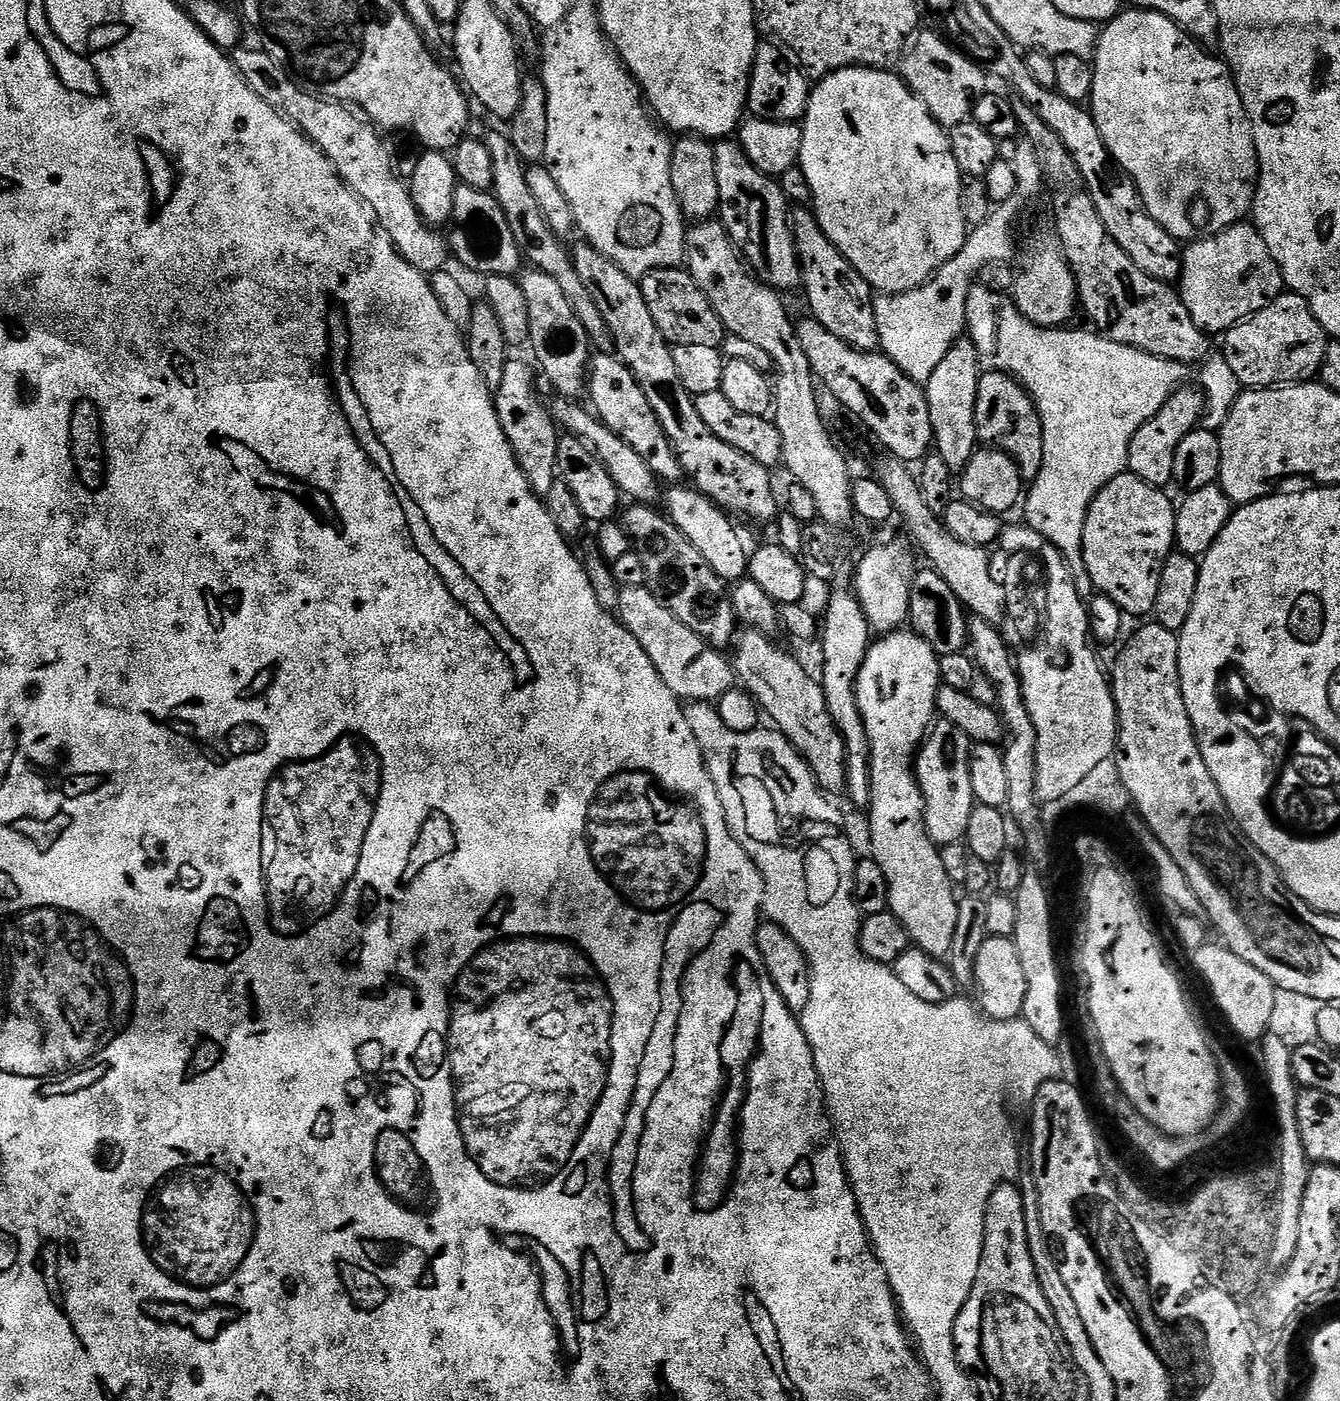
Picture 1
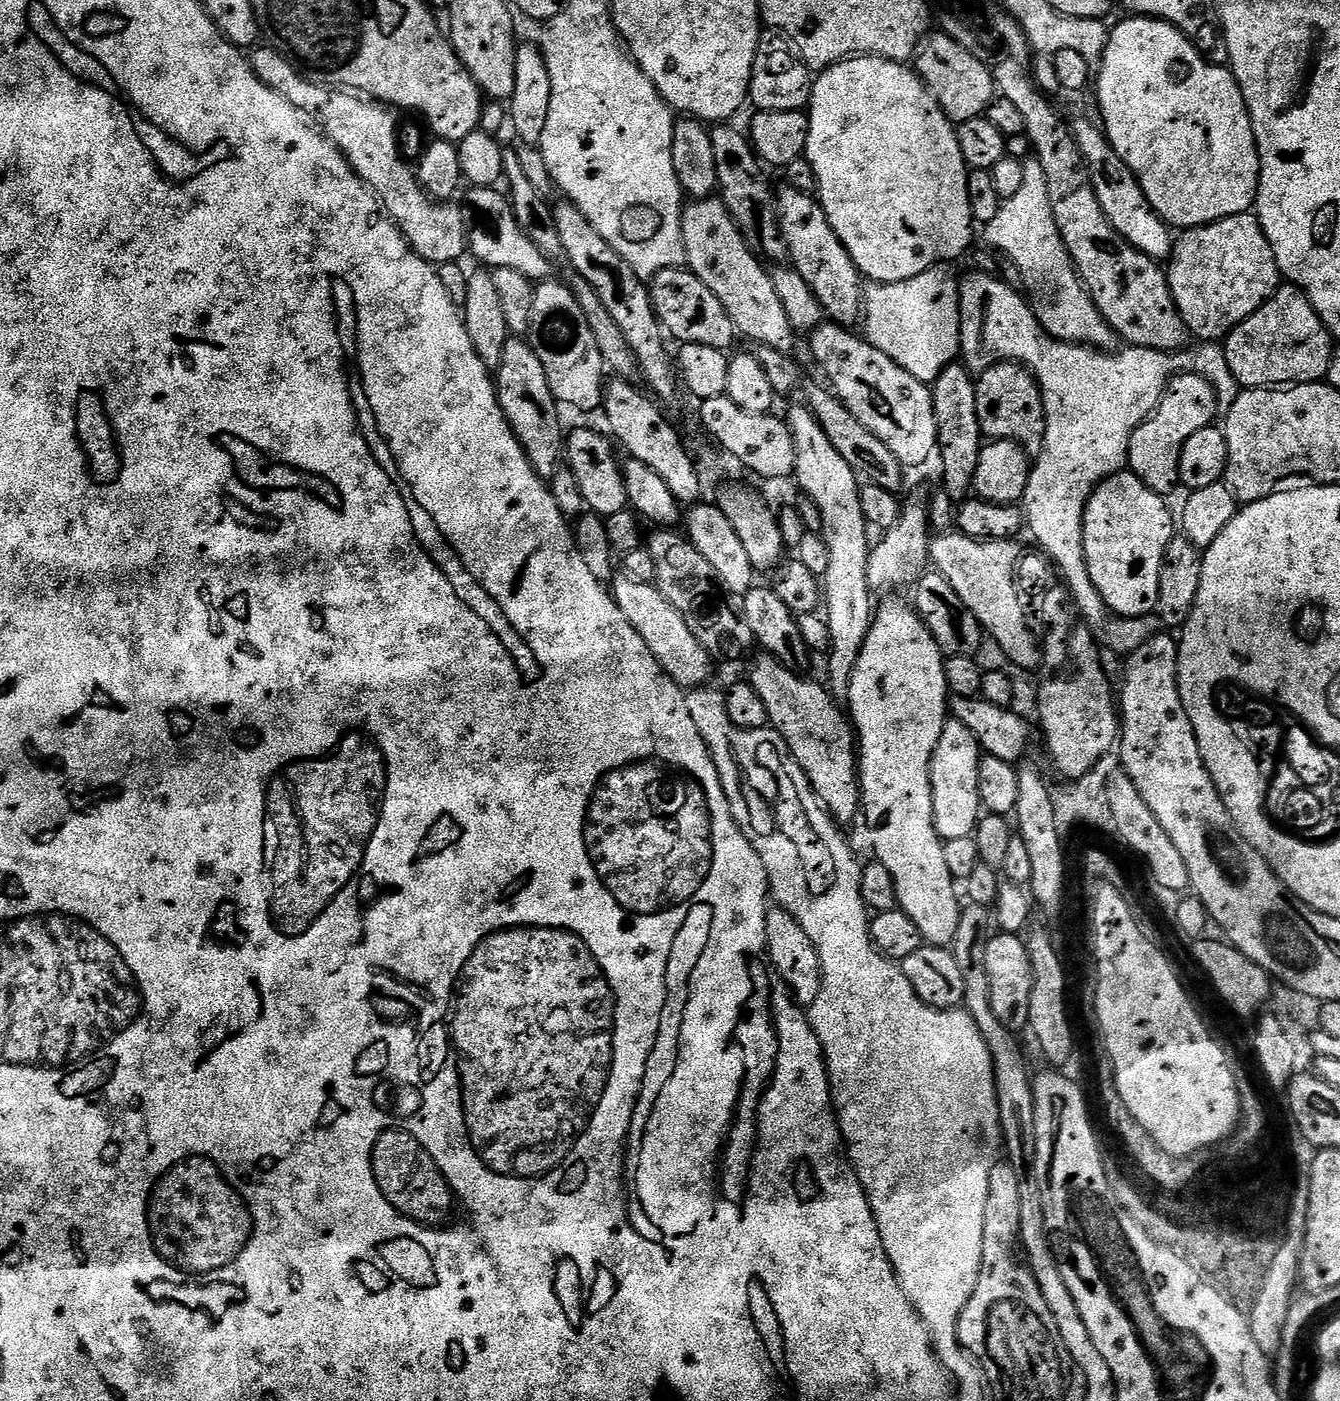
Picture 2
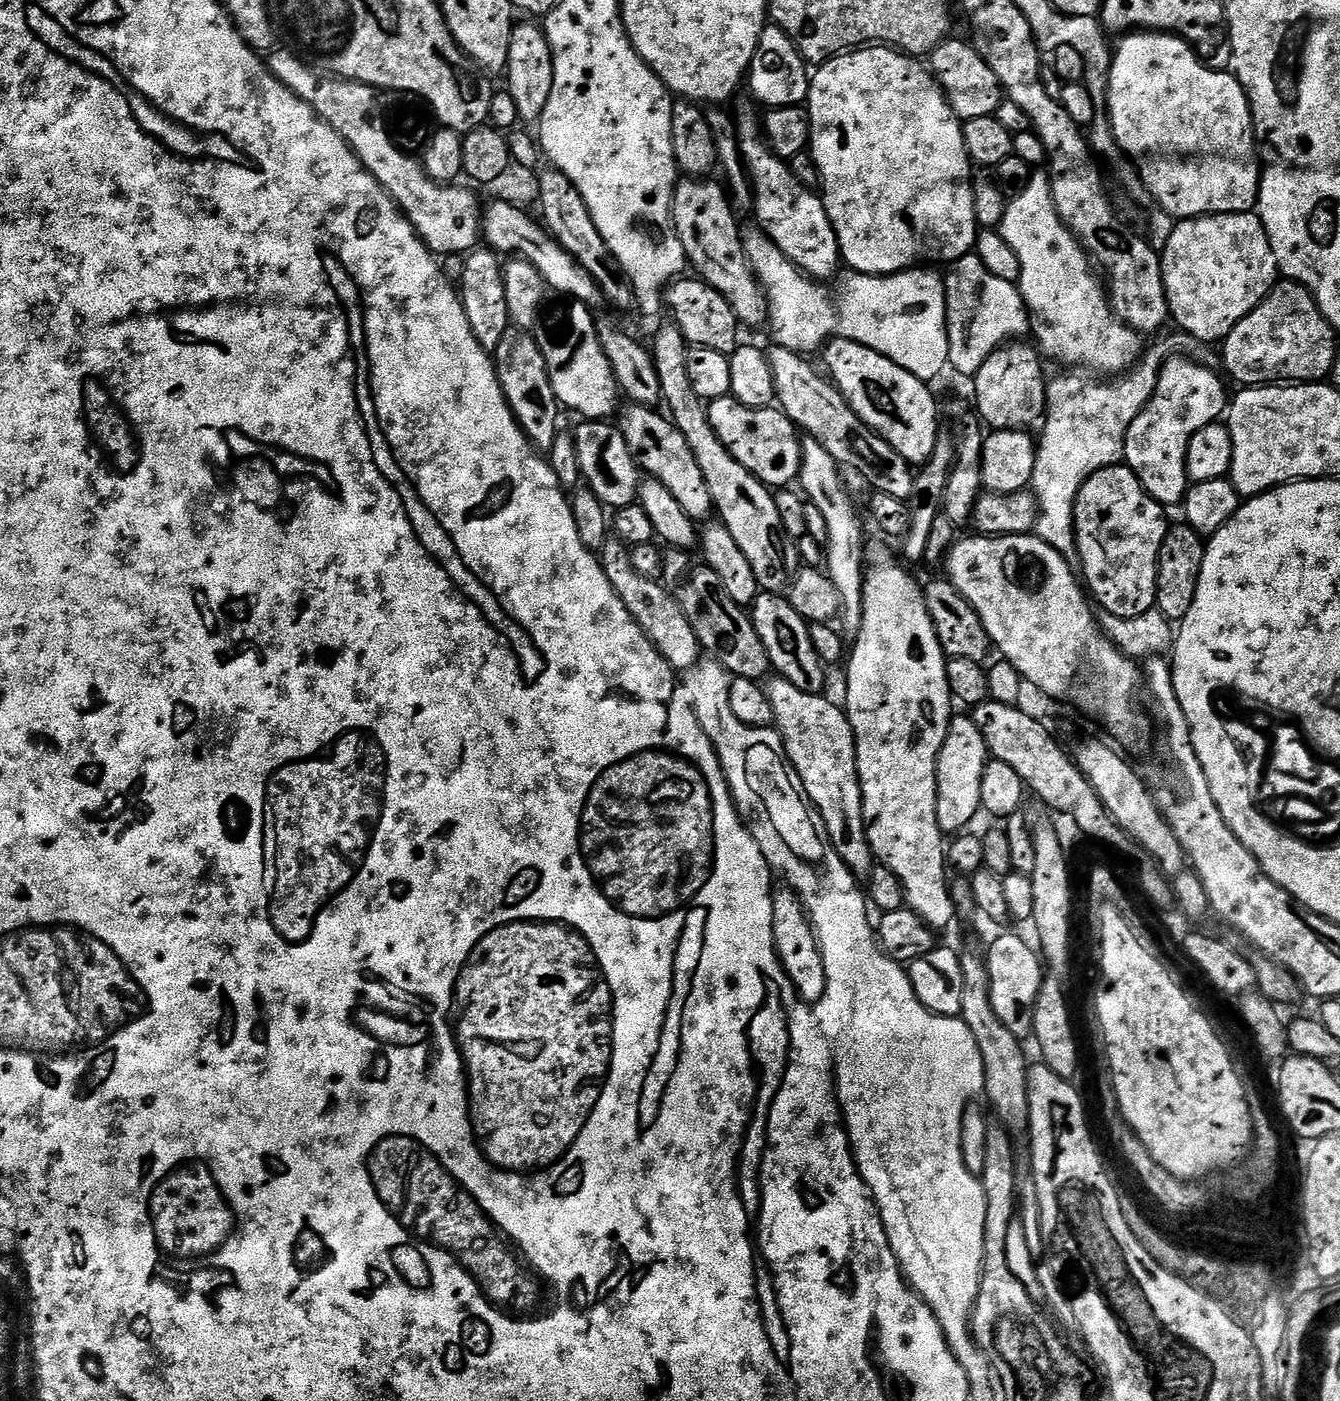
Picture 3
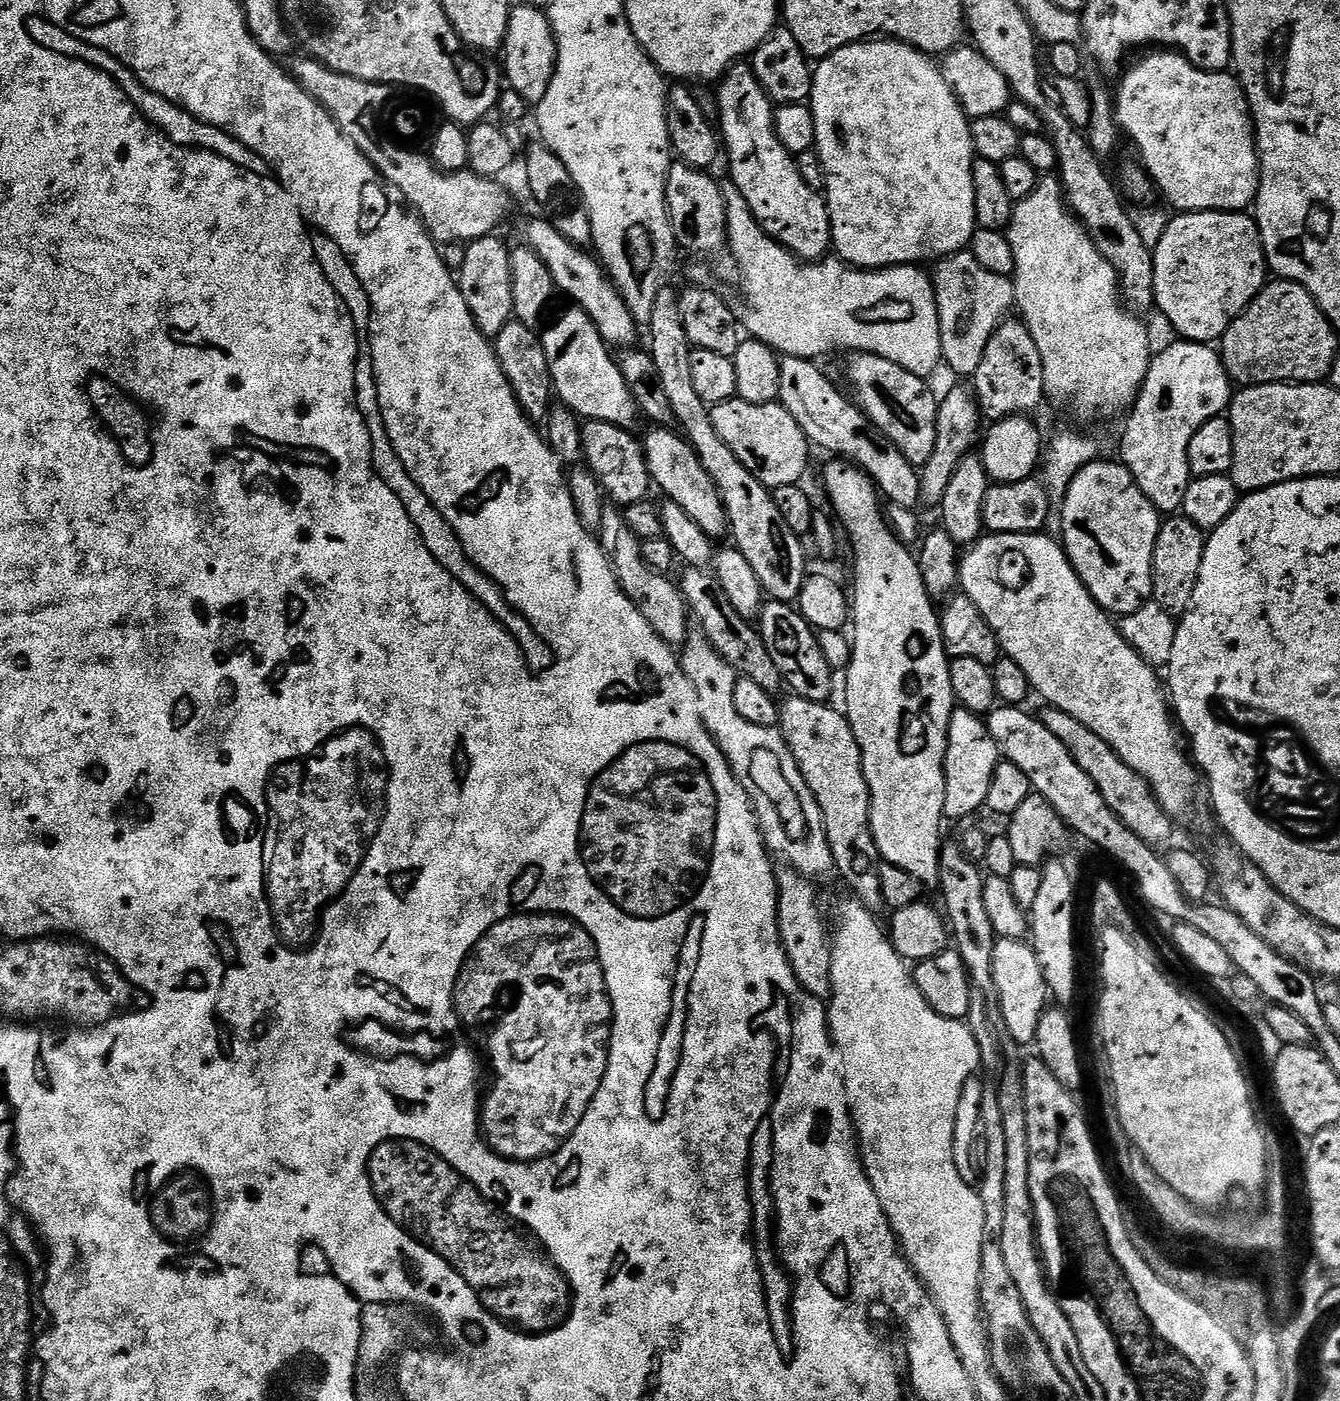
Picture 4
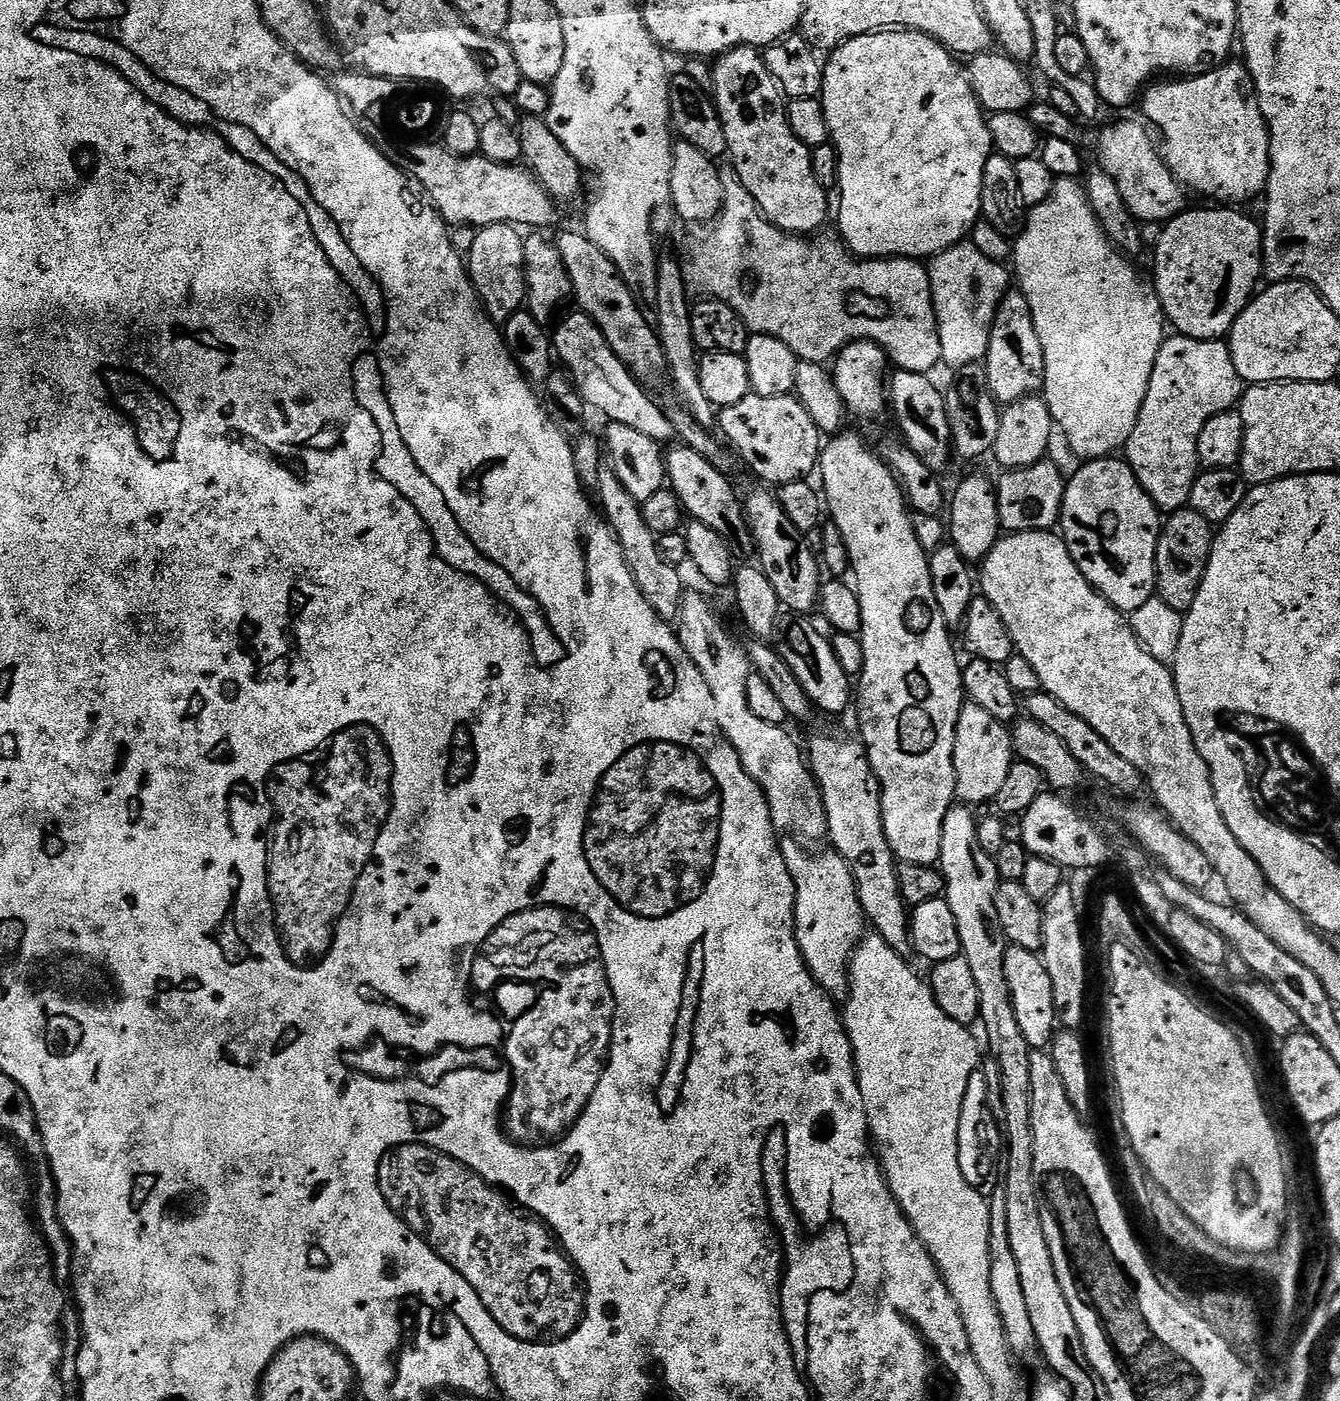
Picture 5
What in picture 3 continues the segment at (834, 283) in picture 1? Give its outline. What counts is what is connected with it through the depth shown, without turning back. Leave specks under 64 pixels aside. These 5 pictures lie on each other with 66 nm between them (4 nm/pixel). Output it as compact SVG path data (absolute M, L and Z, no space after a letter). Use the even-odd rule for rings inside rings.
M744 112L736 124L735 139L740 142L740 157L752 182L752 198L760 231L765 232L778 250L794 267L817 282L827 281L827 276L842 268L838 238L826 214L823 199L813 189L802 186L794 178L789 161L772 153L767 139L762 135L762 124L752 112Z

